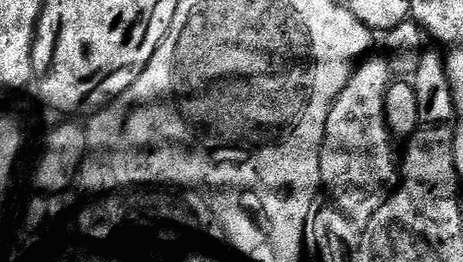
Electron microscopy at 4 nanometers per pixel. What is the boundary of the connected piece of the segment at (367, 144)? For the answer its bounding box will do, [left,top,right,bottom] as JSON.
[321,55,398,226]

